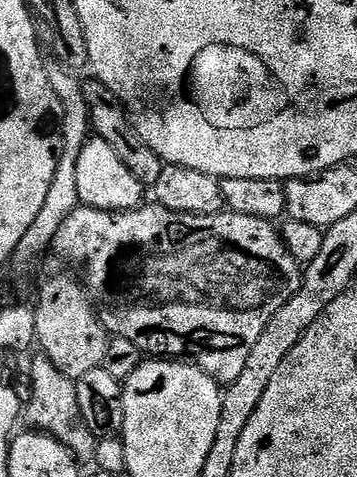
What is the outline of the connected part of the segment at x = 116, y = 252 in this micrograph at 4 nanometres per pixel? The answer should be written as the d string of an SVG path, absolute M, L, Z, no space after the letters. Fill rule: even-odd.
M155 201L145 202L132 211L103 211L81 205L74 213L70 213L70 217L66 217L66 221L62 221L62 229L58 229L51 250L57 251L62 258L73 259L78 266L84 267L82 282L109 336L126 337L126 341L134 341L134 345L138 345L138 349L148 357L187 357L221 385L238 381L242 368L254 350L254 344L262 337L262 329L266 329L266 325L270 325L270 317L274 317L274 313L278 313L278 309L285 307L294 297L294 293L298 293L302 278L301 264L297 263L290 249L286 249L283 234L275 222L258 217L246 217L242 213L234 213L227 209L213 215L191 215L174 213Z

